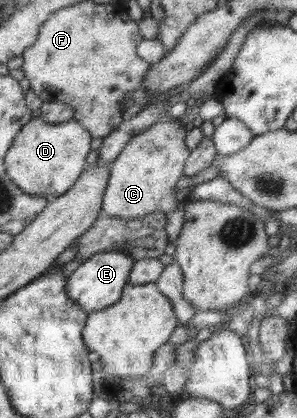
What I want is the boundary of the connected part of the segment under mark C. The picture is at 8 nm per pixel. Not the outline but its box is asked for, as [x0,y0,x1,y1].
[102,111,190,220]

